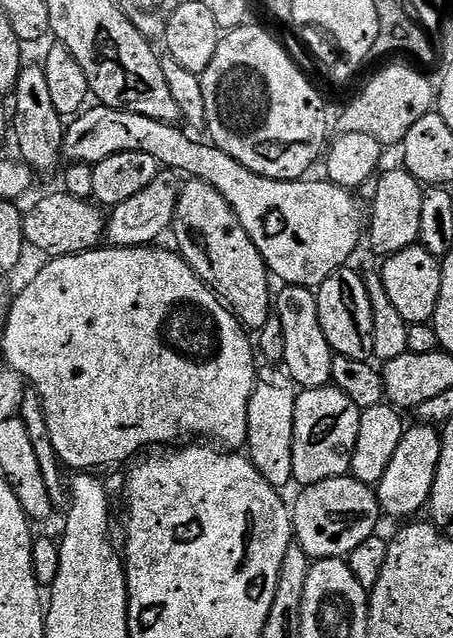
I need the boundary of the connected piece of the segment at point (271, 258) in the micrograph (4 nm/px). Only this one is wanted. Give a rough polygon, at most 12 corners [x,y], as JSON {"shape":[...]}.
{"shape":[[98,104],[63,158],[145,152],[217,188],[288,286],[318,288],[365,234],[358,197],[278,182],[186,129]]}

